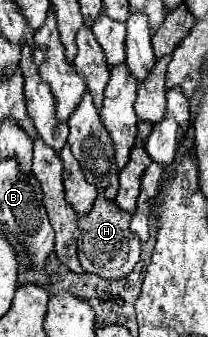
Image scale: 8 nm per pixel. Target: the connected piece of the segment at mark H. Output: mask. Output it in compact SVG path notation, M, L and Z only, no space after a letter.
M101 190L95 198L93 210L79 220L81 236L77 240L77 252L85 272L97 274L107 280L121 280L135 268L135 264L139 262L141 240L133 236L133 232L129 230L129 222L131 222L131 214L117 208L115 202L109 202Z

